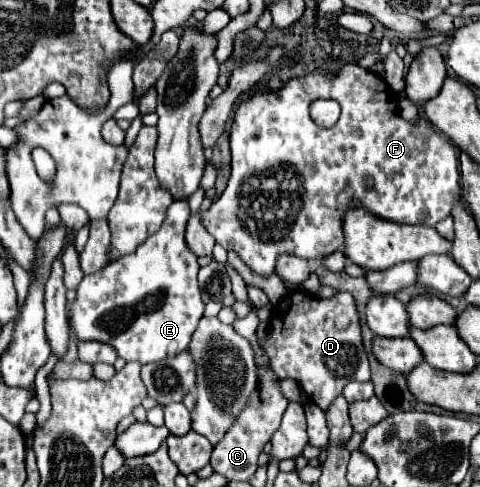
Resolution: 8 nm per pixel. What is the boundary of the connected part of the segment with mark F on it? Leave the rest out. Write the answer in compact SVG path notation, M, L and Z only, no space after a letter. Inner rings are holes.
M354 62L344 64L338 72L328 72L328 70L312 70L304 76L298 78L290 78L282 90L278 92L254 92L248 94L236 108L234 112L234 120L230 124L230 152L232 152L232 174L228 180L226 190L222 192L222 196L218 200L214 200L214 204L210 206L210 210L204 214L204 226L206 230L216 238L218 244L222 244L226 250L236 252L244 264L258 276L268 278L270 274L274 274L274 266L280 254L294 254L294 256L302 256L306 260L322 260L324 256L336 252L342 248L344 236L342 236L342 214L348 208L354 206L366 206L366 210L392 220L392 222L402 222L402 224L428 224L428 226L436 226L438 220L444 220L446 216L450 216L452 208L456 202L462 200L460 196L460 174L458 174L458 160L456 160L456 150L452 146L452 142L440 132L436 130L430 122L418 118L414 122L404 120L398 112L398 102L396 102L396 92L374 72L360 68ZM316 98L332 98L338 100L338 104L342 106L342 114L340 120L330 128L330 130L322 130L314 124L314 120L310 118L310 104Z

